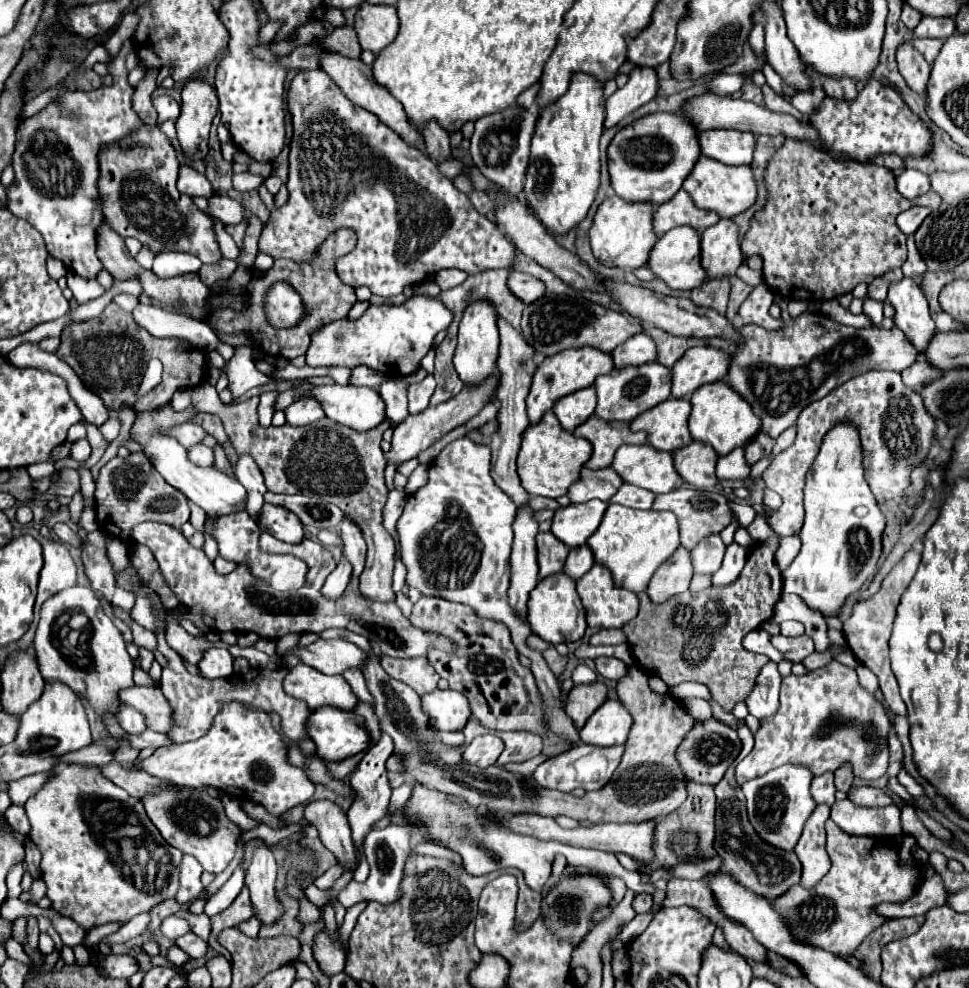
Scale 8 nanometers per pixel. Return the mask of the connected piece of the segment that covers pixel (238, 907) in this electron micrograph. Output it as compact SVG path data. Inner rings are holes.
M243 887L243 891L241 891L241 893L239 893L239 897L231 903L231 907L227 907L225 911L221 911L221 913L217 913L217 915L213 915L213 917L211 917L209 947L211 947L211 949L215 949L217 953L225 955L225 957L227 957L231 962L232 958L231 955L229 955L229 952L217 943L217 935L219 935L219 931L221 931L221 929L225 929L225 927L235 927L237 923L247 921L247 919L251 919L251 917L255 917L255 909L253 909L253 905L251 905L249 891Z

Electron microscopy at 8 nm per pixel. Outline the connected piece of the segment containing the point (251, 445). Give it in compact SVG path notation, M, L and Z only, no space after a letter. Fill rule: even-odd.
M207 381L193 389L193 405L197 405L199 411L217 413L223 419L225 433L237 455L251 455L255 459L269 491L295 495L299 493L299 487L319 489L329 503L337 503L347 517L355 519L367 541L367 565L359 577L359 593L365 599L381 603L395 601L395 593L391 589L395 543L389 531L383 527L383 507L387 503L389 491L383 481L387 459L379 443L385 431L385 423L365 433L333 423L327 417L307 427L261 427L257 417L259 397L249 397L245 401L225 405L221 403L217 389Z

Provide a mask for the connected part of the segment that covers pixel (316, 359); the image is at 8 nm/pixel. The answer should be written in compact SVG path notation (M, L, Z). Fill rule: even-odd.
M417 293L401 305L369 305L369 309L355 321L345 317L313 331L307 365L341 365L349 369L367 365L385 375L407 375L419 367L433 345L433 337L447 329L451 319L451 311L447 311L439 299Z

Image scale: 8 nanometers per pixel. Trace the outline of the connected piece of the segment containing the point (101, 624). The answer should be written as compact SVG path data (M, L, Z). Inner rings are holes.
M69 587L43 603L33 649L37 653L43 679L69 685L99 717L107 713L117 715L121 707L119 691L135 685L135 665L125 649L121 631L103 613L99 599L87 587Z

